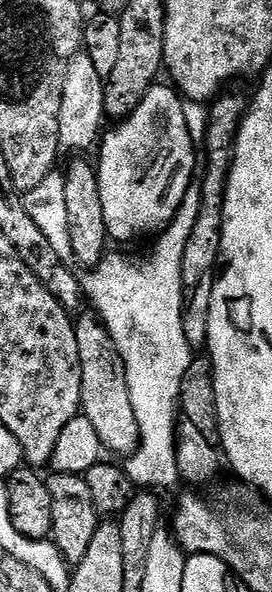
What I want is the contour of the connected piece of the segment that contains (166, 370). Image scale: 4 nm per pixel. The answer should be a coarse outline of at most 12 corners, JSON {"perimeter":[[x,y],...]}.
{"perimeter":[[187,189],[149,259],[106,254],[80,276],[125,363],[141,489],[182,482],[183,249]]}

